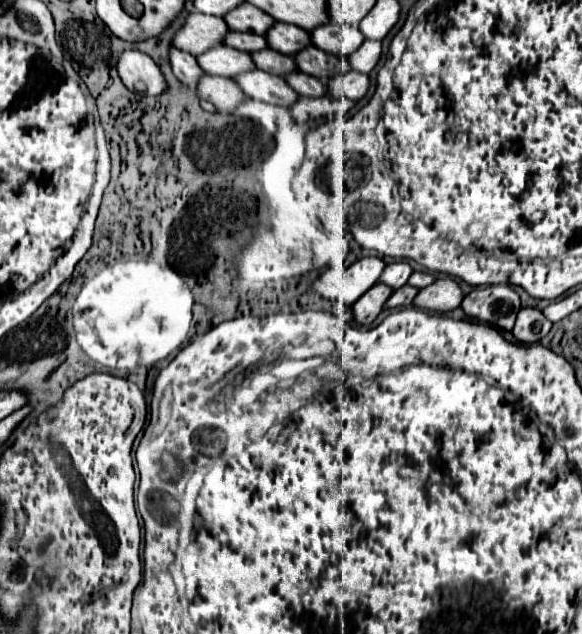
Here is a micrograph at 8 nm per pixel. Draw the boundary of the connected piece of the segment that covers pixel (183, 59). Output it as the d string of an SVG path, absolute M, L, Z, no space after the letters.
M172 47L172 51L170 51L170 63L172 63L174 75L186 87L192 87L192 91L196 91L196 83L198 83L200 75L204 75L204 71L200 69L200 65L196 63L196 57Z

